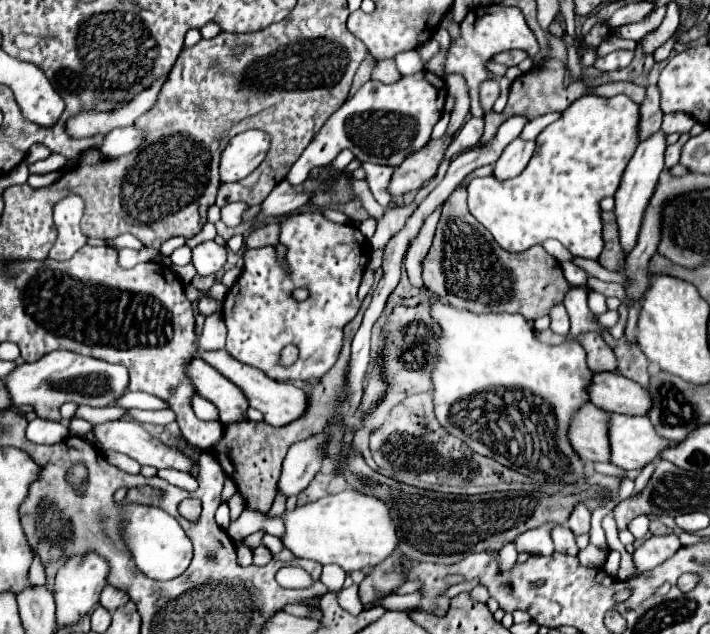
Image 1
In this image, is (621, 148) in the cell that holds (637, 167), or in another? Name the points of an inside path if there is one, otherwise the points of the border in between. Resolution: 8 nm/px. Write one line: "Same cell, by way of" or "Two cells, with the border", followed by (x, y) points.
Two cells, with the border (613, 196), (618, 191), (624, 170), (630, 158), (634, 155), (639, 142)

